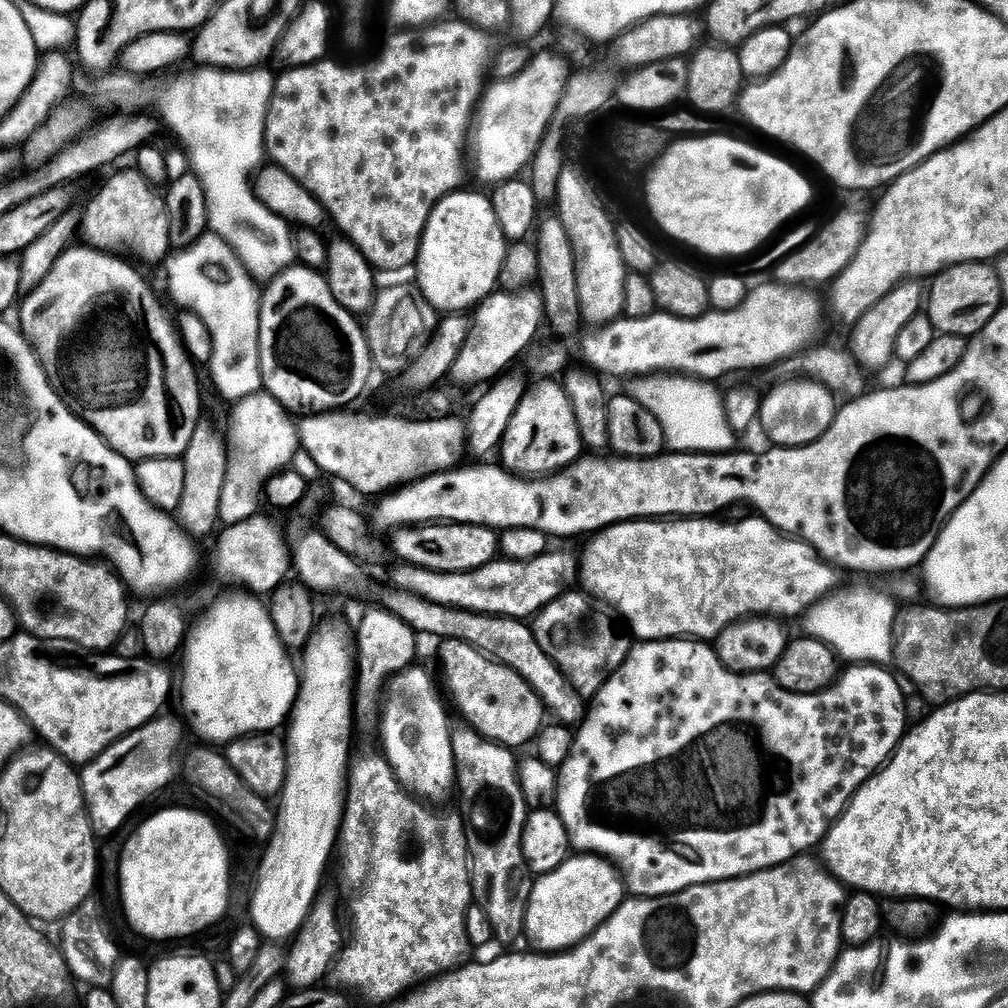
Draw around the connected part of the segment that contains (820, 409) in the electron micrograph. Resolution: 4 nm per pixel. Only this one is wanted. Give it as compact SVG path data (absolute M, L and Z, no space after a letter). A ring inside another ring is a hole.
M794 378L788 386L780 386L773 390L767 397L766 395L760 401L760 413L758 417L759 427L764 427L766 435L772 439L773 445L782 448L801 448L804 444L813 444L826 430L832 425L832 419L835 418L838 411L837 398L828 388L811 378Z

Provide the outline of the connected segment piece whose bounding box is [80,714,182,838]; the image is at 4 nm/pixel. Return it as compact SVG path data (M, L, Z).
M168 714L151 720L146 726L134 730L130 735L114 742L96 760L83 765L80 772L80 789L84 791L84 805L88 808L88 817L92 830L97 837L112 836L159 788L164 788L172 780L172 775L178 772L178 756L176 750L180 746L181 721L171 720Z

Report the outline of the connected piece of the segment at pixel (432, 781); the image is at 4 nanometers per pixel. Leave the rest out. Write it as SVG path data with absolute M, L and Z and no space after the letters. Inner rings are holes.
M409 666L387 681L378 736L384 739L384 756L392 767L391 775L405 793L424 800L444 800L457 787L452 728L431 674L416 667Z

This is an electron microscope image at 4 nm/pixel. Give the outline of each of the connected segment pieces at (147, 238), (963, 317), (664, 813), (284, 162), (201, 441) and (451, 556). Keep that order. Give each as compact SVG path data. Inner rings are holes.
M139 171L120 172L112 176L100 188L100 193L89 202L82 212L82 218L92 218L96 234L82 234L91 247L109 254L137 256L148 264L167 261L170 242L170 218L163 195L160 196Z
M988 262L958 264L947 268L931 284L932 289L928 288L926 292L926 315L937 333L945 336L977 336L997 316L1005 299L997 269Z
M677 638L674 640L645 640L637 643L635 647L629 651L628 656L622 662L622 666L618 666L618 670L612 675L608 681L602 686L602 690L598 690L598 694L587 705L584 718L580 721L575 729L572 737L572 748L568 751L568 755L564 758L564 763L558 769L556 778L556 798L554 801L555 811L560 813L562 822L568 831L568 839L571 847L580 854L591 854L599 856L611 862L618 869L623 881L625 889L633 897L647 898L649 896L673 896L676 892L681 892L687 888L693 888L699 884L714 884L717 880L732 880L735 876L749 876L751 872L761 872L767 868L773 868L779 864L785 864L786 861L792 859L797 854L808 854L813 851L812 847L819 845L827 836L829 828L844 815L844 810L848 806L848 801L852 799L852 795L863 786L869 778L876 775L881 768L887 764L888 759L896 751L896 747L900 744L901 738L904 736L906 729L909 727L908 715L904 709L904 701L906 692L900 689L901 681L888 673L889 669L884 666L874 664L856 664L848 666L848 668L839 673L838 679L829 684L823 692L815 692L814 694L794 694L786 691L782 686L778 686L775 679L771 675L763 672L752 672L740 675L731 672L730 669L720 661L719 654L711 643L702 640L693 640L691 638Z
M452 18L449 24L444 24L445 22L437 22L428 25L427 28L418 28L415 30L400 30L397 31L397 36L392 36L388 40L388 45L380 52L380 57L377 58L373 64L368 64L365 68L347 68L344 64L335 64L332 58L325 58L319 60L316 64L307 64L301 68L290 68L281 71L281 76L277 75L275 77L274 83L272 85L272 101L268 107L268 117L264 123L264 142L266 145L267 155L270 157L271 163L278 165L279 168L284 168L286 171L292 175L297 182L302 186L306 186L306 190L310 190L310 194L322 205L326 213L327 219L329 221L333 220L338 227L341 228L343 235L346 239L358 249L369 262L372 263L373 269L379 270L381 273L384 272L400 272L403 268L411 269L416 263L416 256L420 253L420 243L422 242L422 234L424 233L424 227L428 221L428 216L434 210L434 206L443 196L449 196L451 192L457 191L461 187L460 184L464 180L464 135L469 135L470 125L474 120L474 113L477 111L478 105L482 99L482 89L485 87L484 84L484 71L488 72L490 65L494 60L494 49L492 50L492 44L490 41L489 33L467 23L461 22L459 19ZM426 106L426 118L422 118L420 122L410 122L410 118L406 116L408 110L422 110Z
M197 423L194 438L182 457L185 466L185 485L182 489L182 498L178 509L178 522L194 538L208 536L213 531L212 536L217 531L223 484L227 482L230 471L230 465L228 465L229 445L226 440L226 445L224 445L224 440L214 425L204 423Z
M437 522L427 526L400 526L391 533L391 536L392 548L401 556L401 561L405 565L416 565L434 572L473 572L475 568L491 564L498 556L497 533L482 525Z

